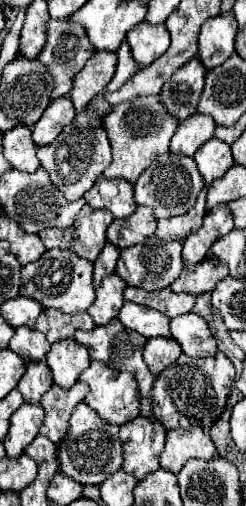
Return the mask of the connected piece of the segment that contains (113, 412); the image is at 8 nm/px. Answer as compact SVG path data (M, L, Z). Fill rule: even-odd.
M93 361L91 367L81 373L79 381L85 381L91 387L85 403L107 423L123 425L139 417L141 397L137 395L137 381L133 381L133 373L117 373L105 363Z

